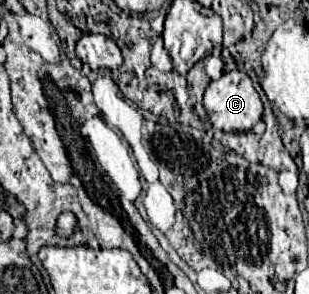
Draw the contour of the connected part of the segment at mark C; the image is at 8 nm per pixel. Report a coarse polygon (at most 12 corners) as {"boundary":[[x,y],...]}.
{"boundary":[[243,71],[211,81],[203,105],[213,127],[249,131],[263,115]]}

